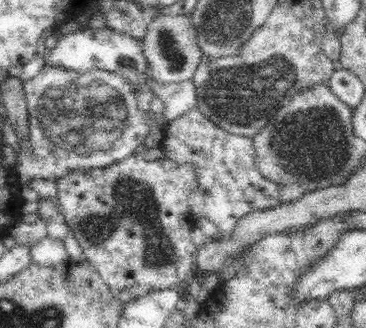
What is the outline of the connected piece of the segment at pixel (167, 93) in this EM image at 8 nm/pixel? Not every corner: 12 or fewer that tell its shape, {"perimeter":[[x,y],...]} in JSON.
{"perimeter":[[192,79],[147,86],[160,97],[168,122],[197,106]]}

